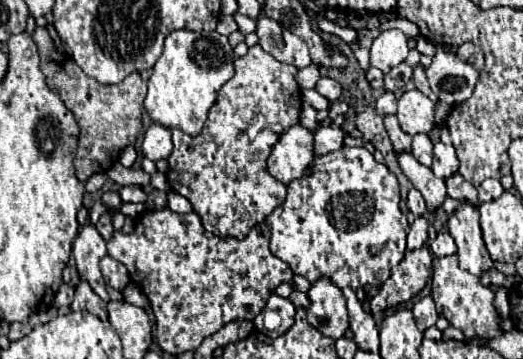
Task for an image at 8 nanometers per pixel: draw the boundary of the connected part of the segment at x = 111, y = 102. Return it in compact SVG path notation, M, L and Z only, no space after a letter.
M37 26L31 36L39 48L41 68L43 68L43 74L47 76L47 84L59 92L63 104L73 112L81 128L75 168L77 168L77 178L81 182L87 182L93 174L107 172L119 160L119 152L125 146L135 144L137 134L143 128L141 110L147 94L147 84L141 80L139 72L129 74L121 84L113 84L113 86L99 84L93 78L85 76L85 72L73 62L71 56L67 56L65 52L59 52L47 28Z

